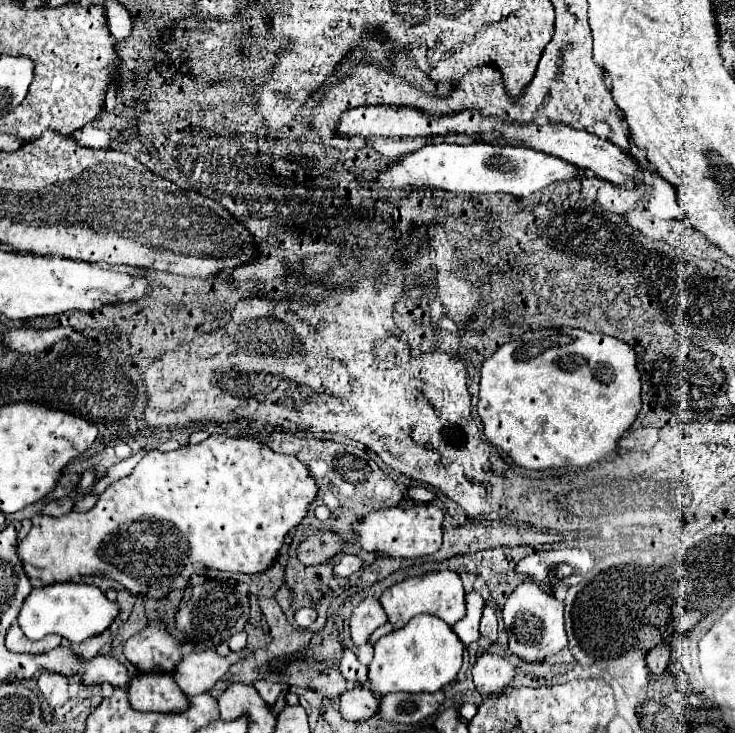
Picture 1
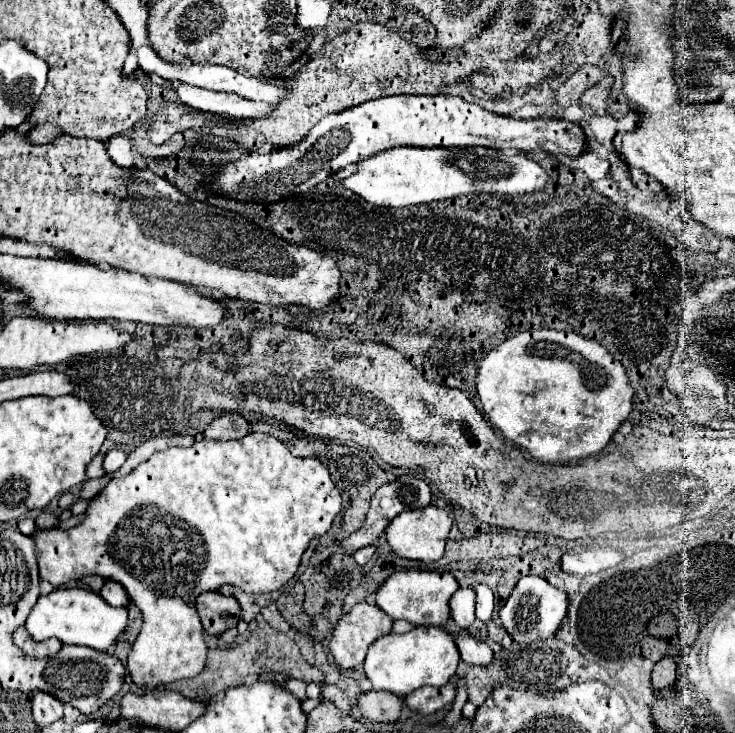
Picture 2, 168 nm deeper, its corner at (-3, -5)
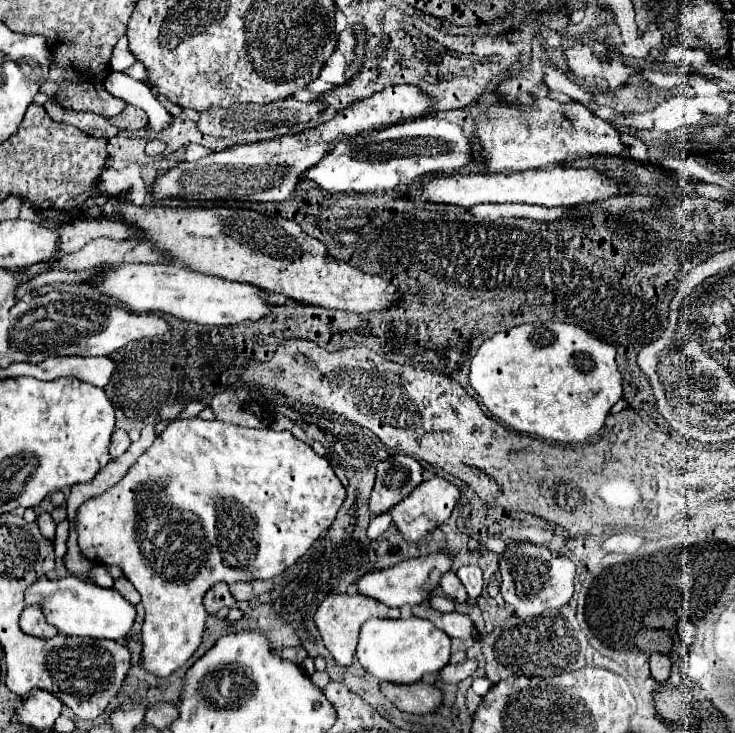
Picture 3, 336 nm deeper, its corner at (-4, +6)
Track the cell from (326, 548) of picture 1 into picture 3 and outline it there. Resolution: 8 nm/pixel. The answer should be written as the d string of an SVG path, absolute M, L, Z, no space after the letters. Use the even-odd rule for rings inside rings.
M395 453L389 459L379 461L369 511L379 515L403 501L423 481L421 473L423 467L417 463L417 459L405 453Z

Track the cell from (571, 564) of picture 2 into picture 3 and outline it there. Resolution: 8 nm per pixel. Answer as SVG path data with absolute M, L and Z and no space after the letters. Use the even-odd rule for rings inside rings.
M617 533L617 535L611 535L603 543L603 549L607 553L635 553L643 543L645 543L645 539L639 537L639 535L633 535L633 533Z

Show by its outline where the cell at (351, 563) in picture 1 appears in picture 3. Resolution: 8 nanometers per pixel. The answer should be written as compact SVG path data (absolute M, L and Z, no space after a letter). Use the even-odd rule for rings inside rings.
M387 511L387 513L381 513L381 515L377 515L377 517L373 517L371 523L369 523L369 529L367 529L367 537L377 539L389 525L391 525L391 515L389 515L389 511Z

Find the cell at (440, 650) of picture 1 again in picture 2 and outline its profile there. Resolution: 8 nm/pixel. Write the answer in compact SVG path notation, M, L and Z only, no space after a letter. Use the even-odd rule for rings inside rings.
M412 628L406 634L386 634L372 644L364 660L364 672L374 690L386 690L400 698L422 686L444 686L454 674L460 662L460 652L454 638L444 628Z

